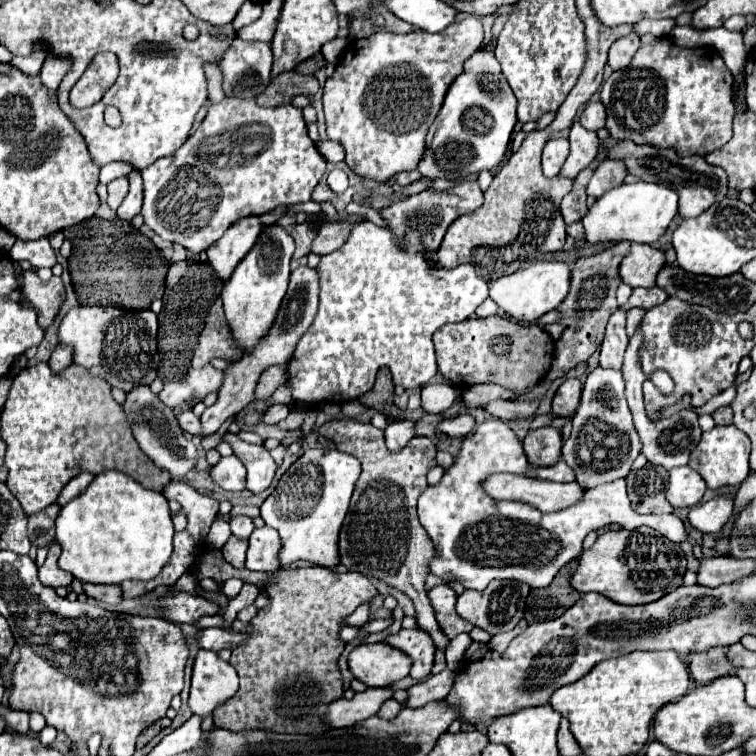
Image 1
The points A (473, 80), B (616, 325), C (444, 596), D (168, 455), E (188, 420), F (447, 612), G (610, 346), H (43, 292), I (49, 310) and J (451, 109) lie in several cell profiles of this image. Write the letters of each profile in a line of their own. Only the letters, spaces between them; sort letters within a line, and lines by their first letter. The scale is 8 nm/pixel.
A J
B G
C F
D
E
H I

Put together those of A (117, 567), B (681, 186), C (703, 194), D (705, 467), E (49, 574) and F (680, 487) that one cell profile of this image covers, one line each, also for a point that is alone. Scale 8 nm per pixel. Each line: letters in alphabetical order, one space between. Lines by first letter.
A
B C
D
E
F

